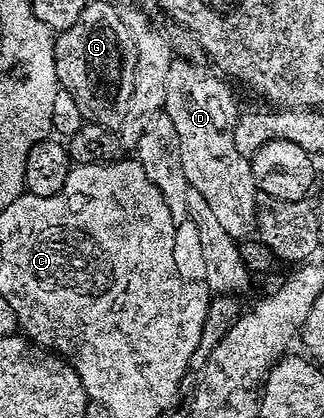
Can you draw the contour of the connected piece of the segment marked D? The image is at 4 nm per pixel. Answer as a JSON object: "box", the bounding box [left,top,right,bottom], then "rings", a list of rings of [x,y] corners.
{"box":[164,58,256,241],"rings":[[[175,58],[164,82],[164,113],[172,117],[176,129],[184,177],[188,177],[192,189],[208,201],[208,209],[216,216],[224,233],[239,241],[253,236],[256,231],[256,188],[250,160],[236,149],[231,131],[240,107],[234,104],[234,95],[226,81],[210,71],[186,59]]]}

